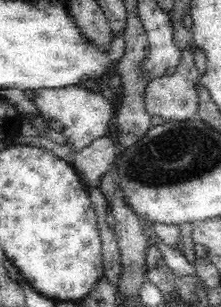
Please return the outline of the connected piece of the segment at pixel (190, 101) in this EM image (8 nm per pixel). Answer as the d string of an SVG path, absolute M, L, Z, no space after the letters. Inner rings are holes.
M183 49L180 63L177 65L174 74L156 77L147 85L145 105L151 115L163 117L165 122L197 118L197 111L199 111L199 92L197 92L197 89L202 87L202 85L201 80L199 80L199 70L195 67L195 62L193 61L193 49Z

